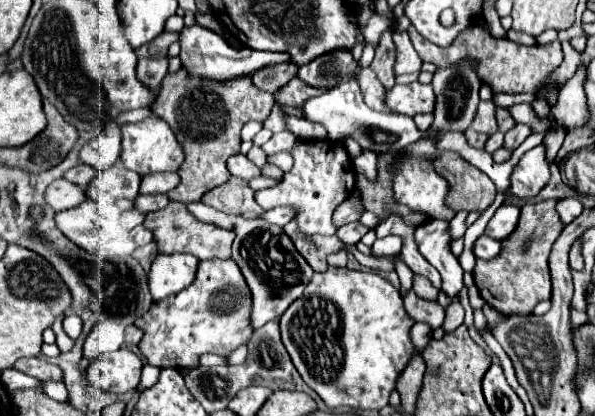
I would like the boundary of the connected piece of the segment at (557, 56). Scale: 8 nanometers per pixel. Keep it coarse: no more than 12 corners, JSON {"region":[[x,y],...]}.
{"region":[[481,26],[447,48],[409,32],[435,66],[479,58],[493,92],[535,92],[563,60],[559,40],[519,46]]}

